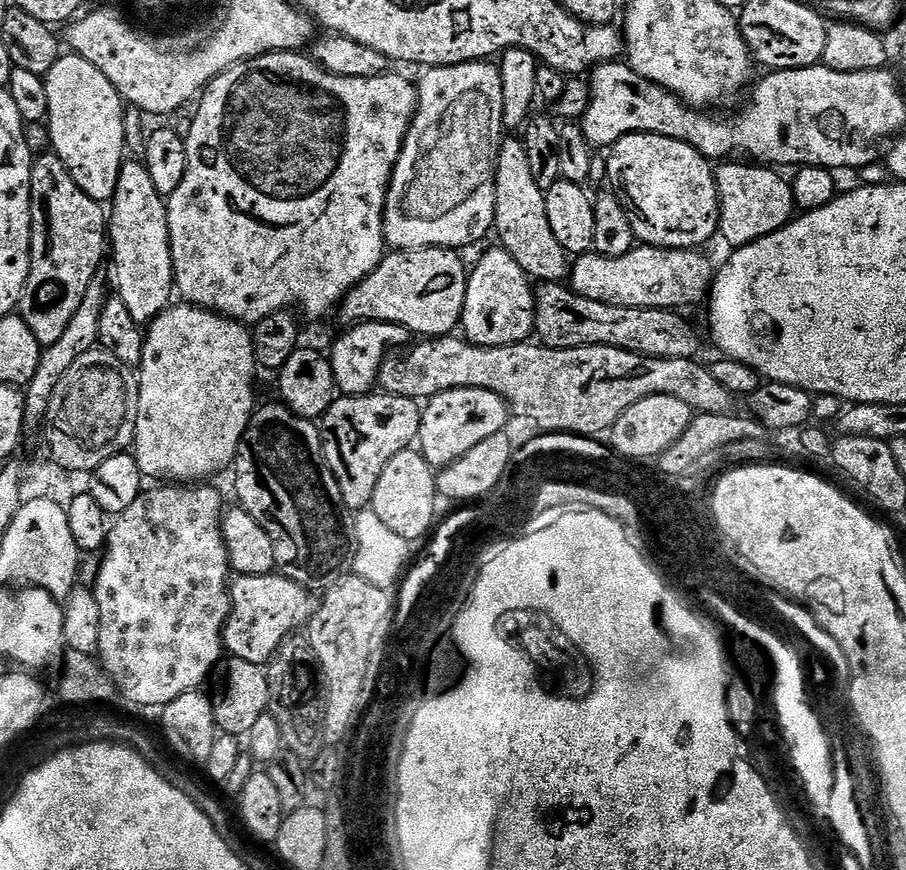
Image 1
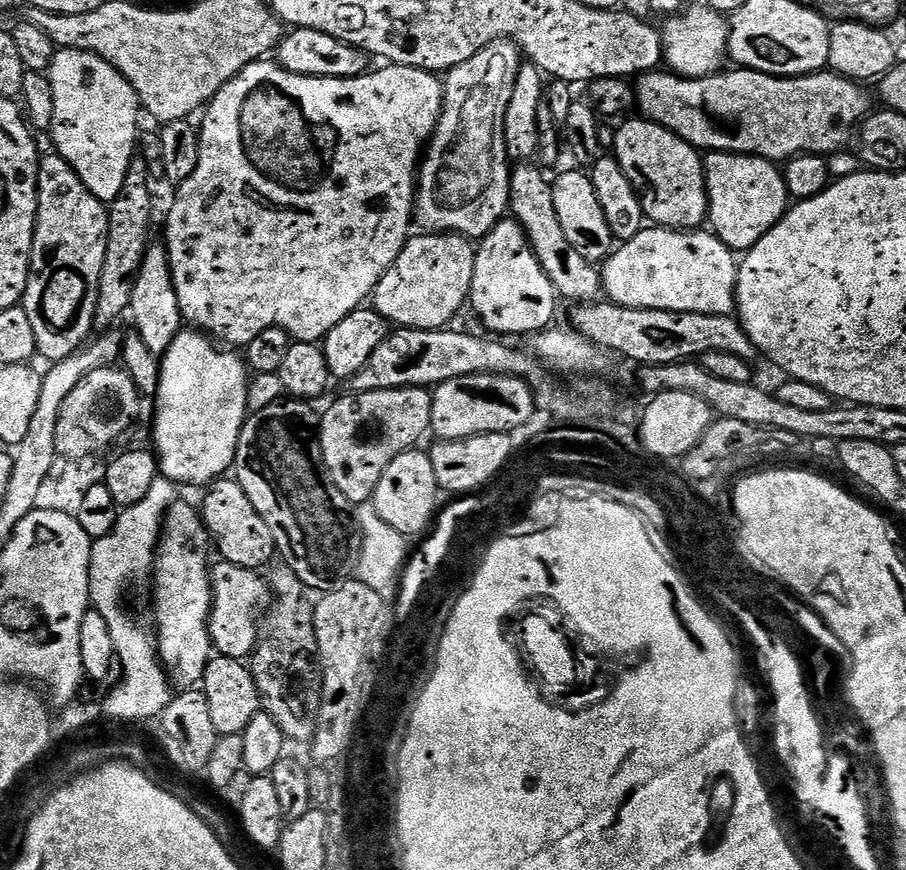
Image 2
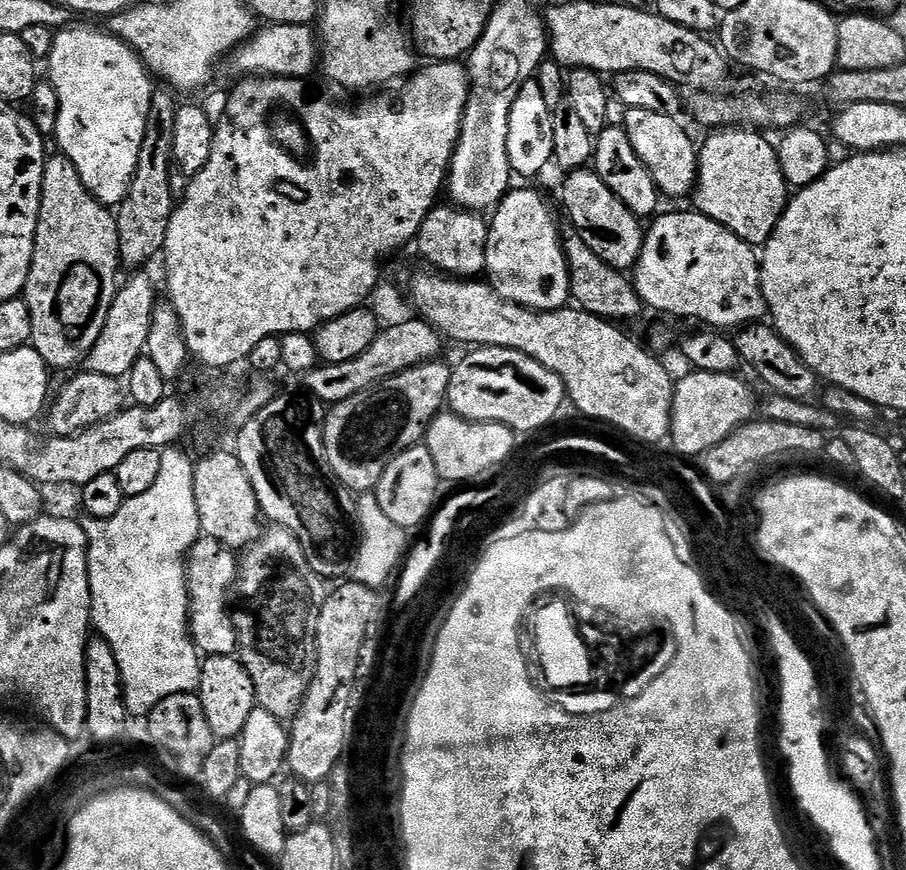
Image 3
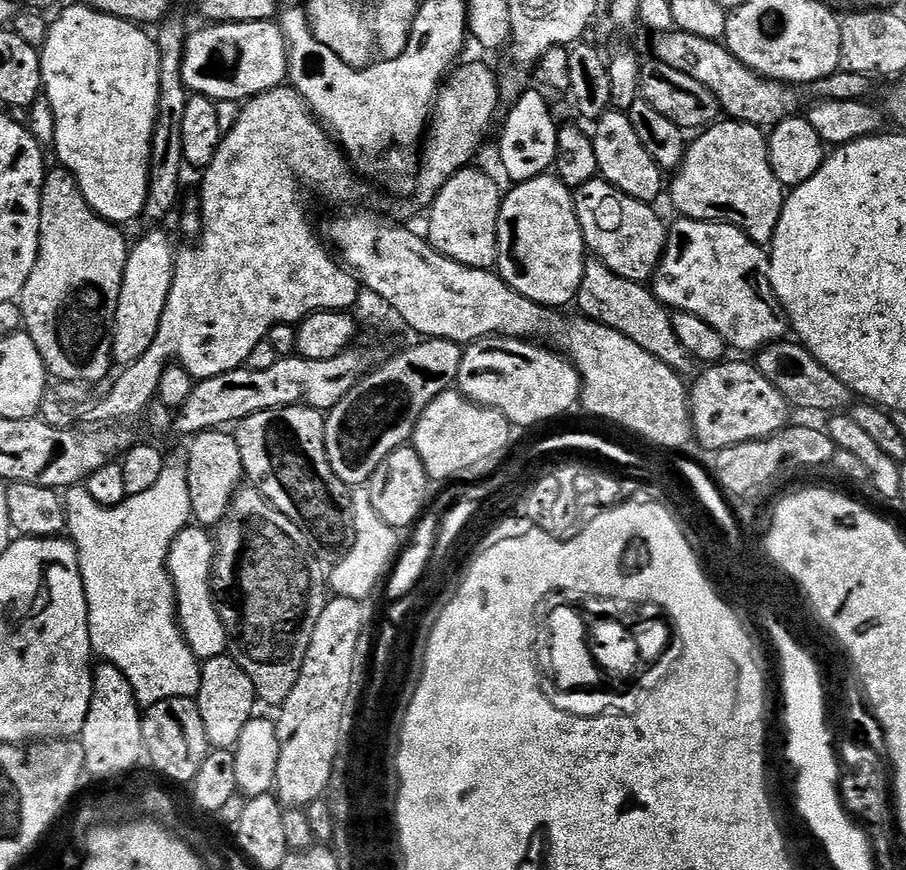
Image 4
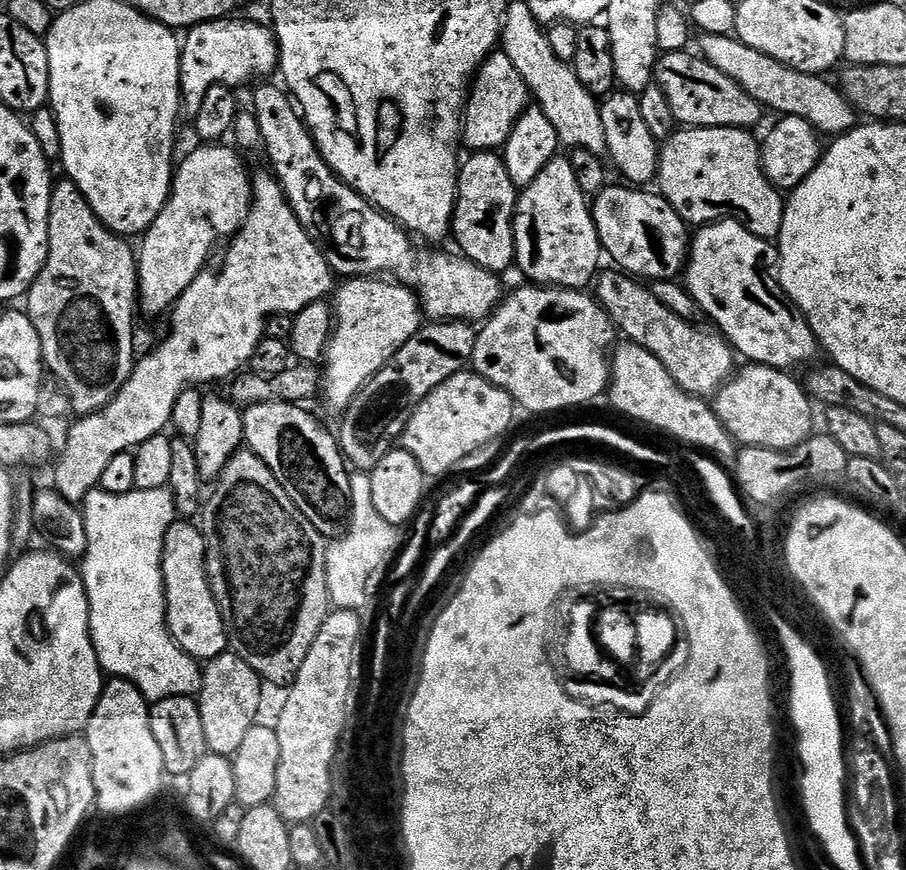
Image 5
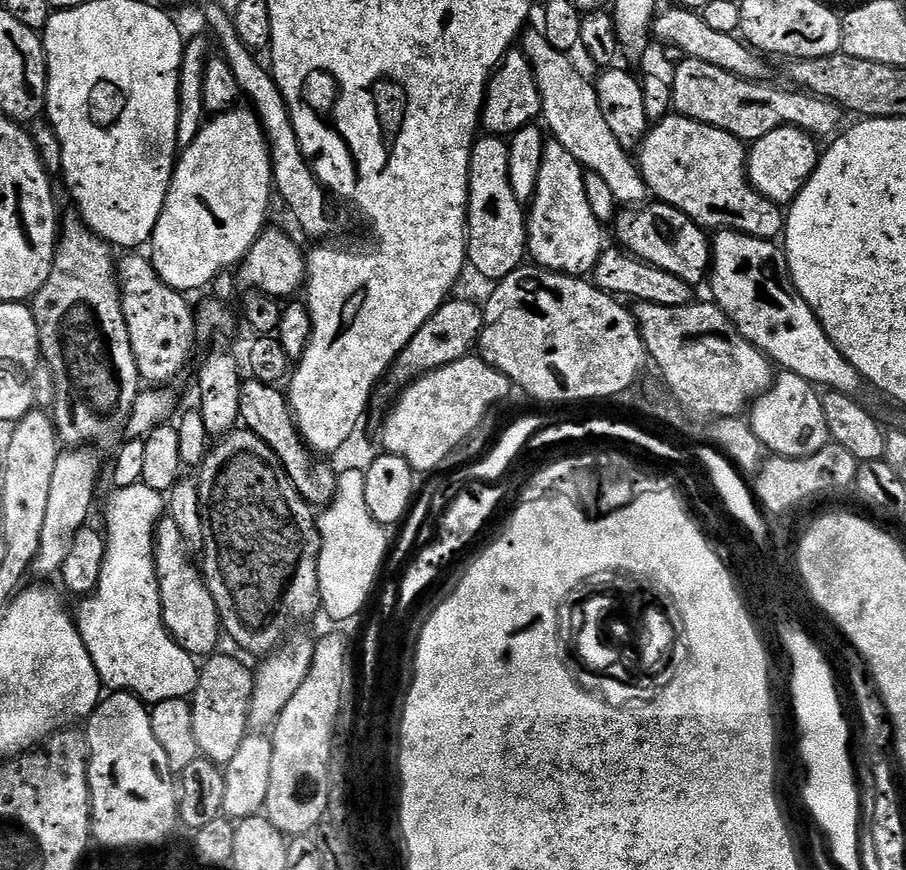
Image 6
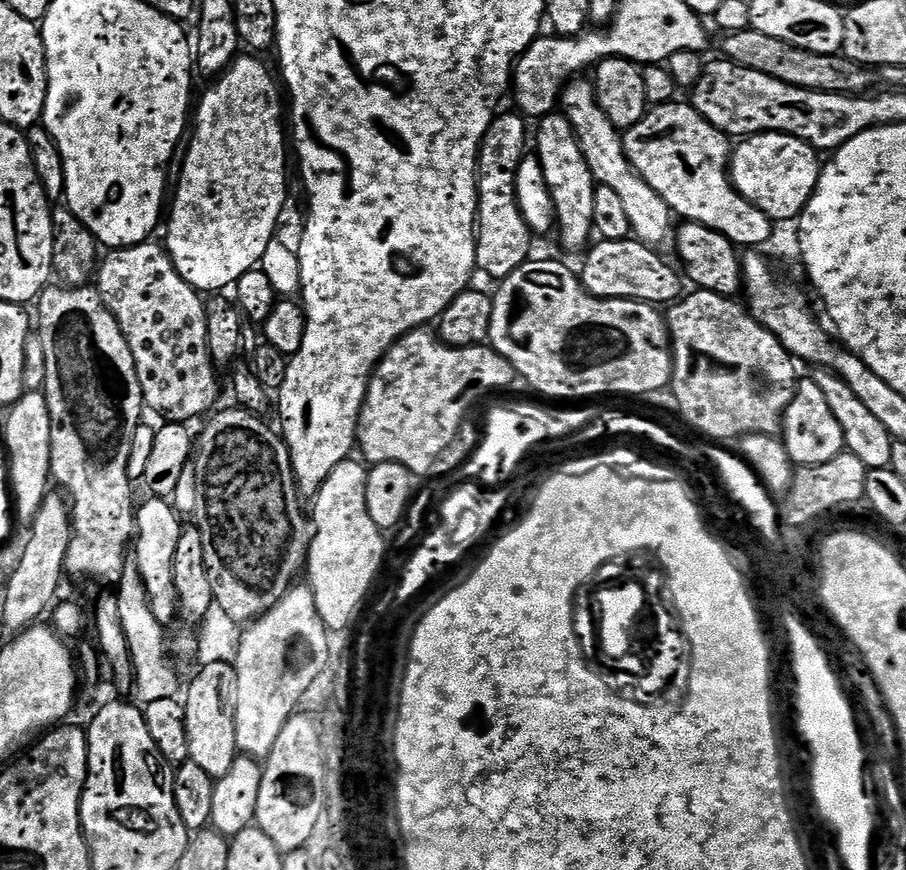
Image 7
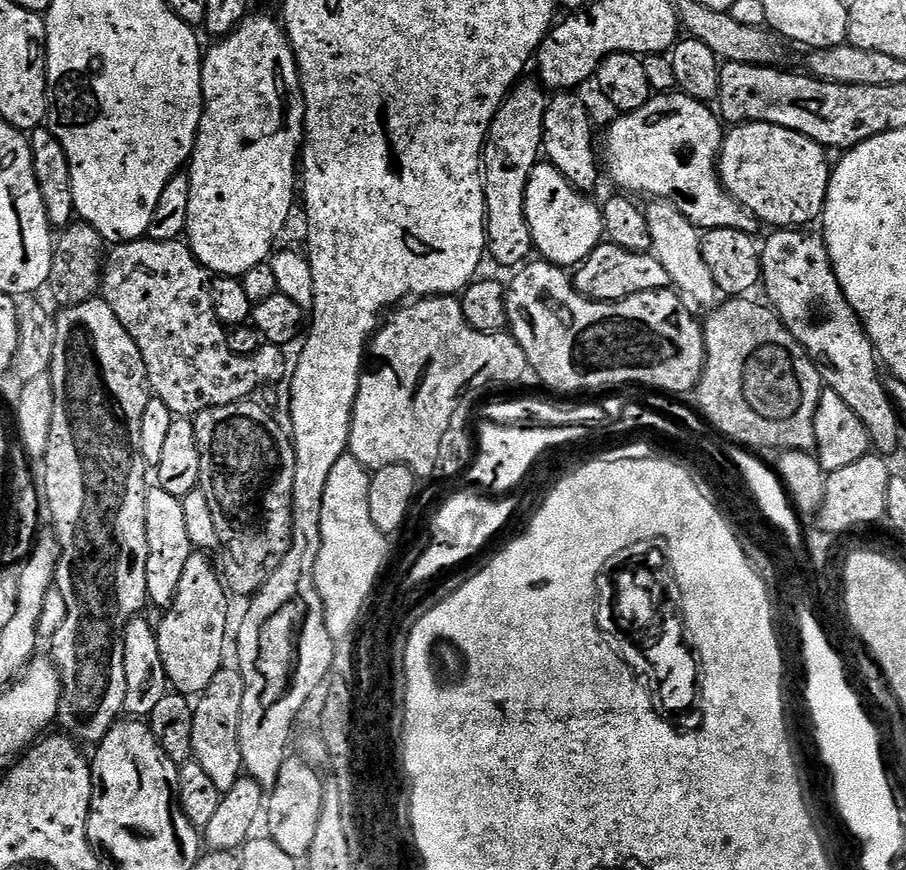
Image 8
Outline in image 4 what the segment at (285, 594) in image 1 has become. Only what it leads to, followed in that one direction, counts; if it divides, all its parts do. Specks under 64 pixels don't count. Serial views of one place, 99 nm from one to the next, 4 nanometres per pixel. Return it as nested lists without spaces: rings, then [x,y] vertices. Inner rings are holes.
[[[187,526],[182,529],[168,554],[168,574],[176,591],[176,614],[180,622],[180,633],[190,646],[197,660],[203,662],[218,658],[228,652],[226,626],[212,598],[212,563],[216,557],[216,546],[207,527]]]

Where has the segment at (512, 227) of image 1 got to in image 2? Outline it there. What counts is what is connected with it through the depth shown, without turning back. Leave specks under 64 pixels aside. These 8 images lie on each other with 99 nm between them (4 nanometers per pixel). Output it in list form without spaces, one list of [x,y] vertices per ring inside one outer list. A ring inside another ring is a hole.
[[[520,162],[511,169],[512,195],[510,212],[516,223],[524,228],[528,241],[532,243],[534,254],[561,297],[571,302],[596,302],[602,296],[602,272],[593,261],[587,260],[570,242],[566,242],[566,234],[562,234],[562,222],[558,222],[558,214],[554,210],[552,184],[538,169],[535,163]]]

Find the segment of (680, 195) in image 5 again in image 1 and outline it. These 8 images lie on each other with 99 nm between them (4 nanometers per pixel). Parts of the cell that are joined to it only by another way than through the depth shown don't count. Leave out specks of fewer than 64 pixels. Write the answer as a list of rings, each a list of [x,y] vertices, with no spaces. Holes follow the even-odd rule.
[[[724,162],[715,169],[716,185],[720,195],[720,230],[719,235],[724,236],[733,249],[738,249],[744,244],[753,244],[758,238],[766,238],[774,234],[779,228],[788,225],[797,211],[796,199],[792,196],[792,185],[787,179],[779,176],[779,171],[768,166],[757,166],[755,163],[732,164],[736,162]]]

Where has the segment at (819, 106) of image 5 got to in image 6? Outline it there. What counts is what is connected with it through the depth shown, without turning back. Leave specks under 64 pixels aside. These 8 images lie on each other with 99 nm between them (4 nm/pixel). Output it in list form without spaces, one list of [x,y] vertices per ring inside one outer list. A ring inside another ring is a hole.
[[[677,6],[669,12],[661,11],[655,17],[654,36],[665,40],[665,45],[672,45],[685,52],[687,59],[710,62],[710,66],[719,66],[743,80],[755,80],[764,82],[768,77],[769,61],[761,53],[753,50],[739,35],[715,31],[708,26],[699,11]],[[765,60],[765,61],[764,61]]]

